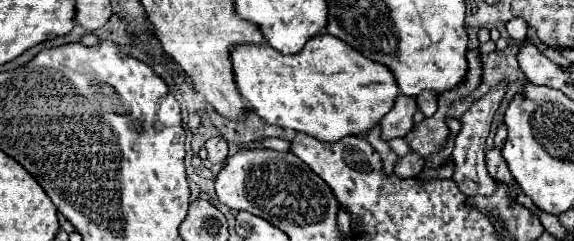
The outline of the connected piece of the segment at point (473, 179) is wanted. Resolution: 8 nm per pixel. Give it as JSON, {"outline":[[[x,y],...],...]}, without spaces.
{"outline":[[[502,81],[498,85],[494,85],[486,95],[482,95],[480,99],[476,99],[472,103],[472,107],[462,115],[460,123],[462,123],[462,129],[456,137],[456,147],[452,151],[452,157],[454,157],[454,181],[456,185],[460,187],[460,191],[468,197],[476,197],[476,195],[494,195],[496,191],[496,181],[488,175],[488,169],[486,169],[486,163],[484,163],[484,145],[486,145],[486,137],[490,133],[490,125],[492,125],[492,117],[500,105],[500,101],[504,99],[506,95],[506,89],[508,89],[508,83]]]}

